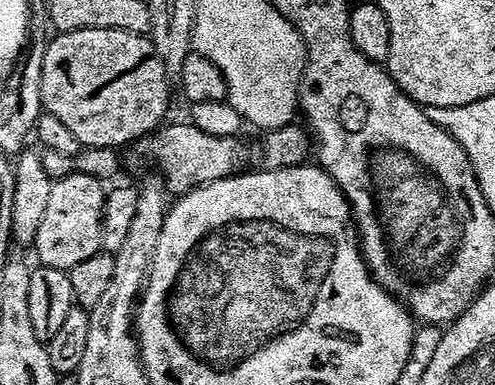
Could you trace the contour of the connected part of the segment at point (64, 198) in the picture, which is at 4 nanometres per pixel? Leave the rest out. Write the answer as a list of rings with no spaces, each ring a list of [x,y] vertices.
[[[72,174],[52,183],[49,208],[45,210],[45,218],[41,218],[33,245],[42,267],[70,270],[100,255],[99,243],[105,240],[101,227],[104,223],[104,204],[109,200],[102,187],[104,185],[98,179],[84,174]]]

